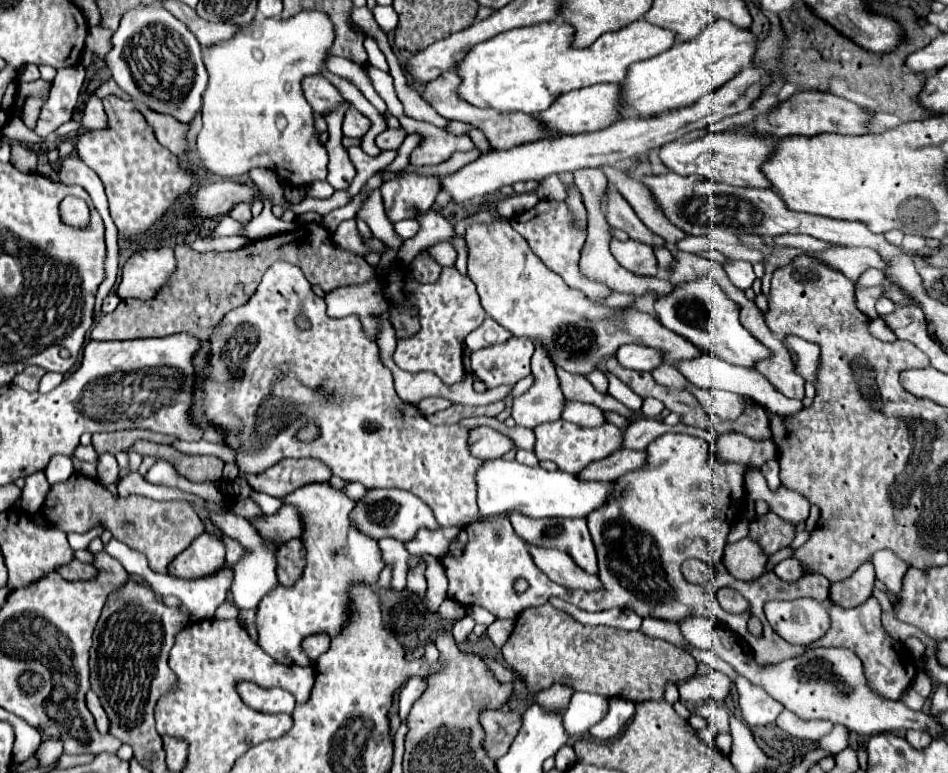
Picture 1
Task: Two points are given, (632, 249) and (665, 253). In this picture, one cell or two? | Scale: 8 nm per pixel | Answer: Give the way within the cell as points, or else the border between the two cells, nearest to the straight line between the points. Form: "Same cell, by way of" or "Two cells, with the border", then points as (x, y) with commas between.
Two cells, with the border (655, 249), (655, 255), (657, 258), (657, 265), (660, 274)

